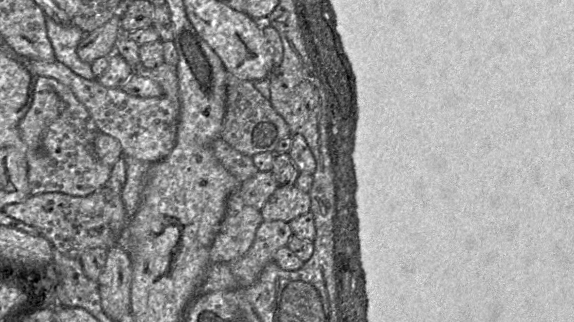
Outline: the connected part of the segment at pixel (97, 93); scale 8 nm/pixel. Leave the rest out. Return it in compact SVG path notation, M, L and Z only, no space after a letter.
M31 60L37 76L56 79L69 87L77 99L86 107L99 133L115 138L121 145L123 155L138 160L157 163L166 158L176 144L179 106L165 97L141 98L131 96L121 88L107 88L96 79L87 80L56 61Z

